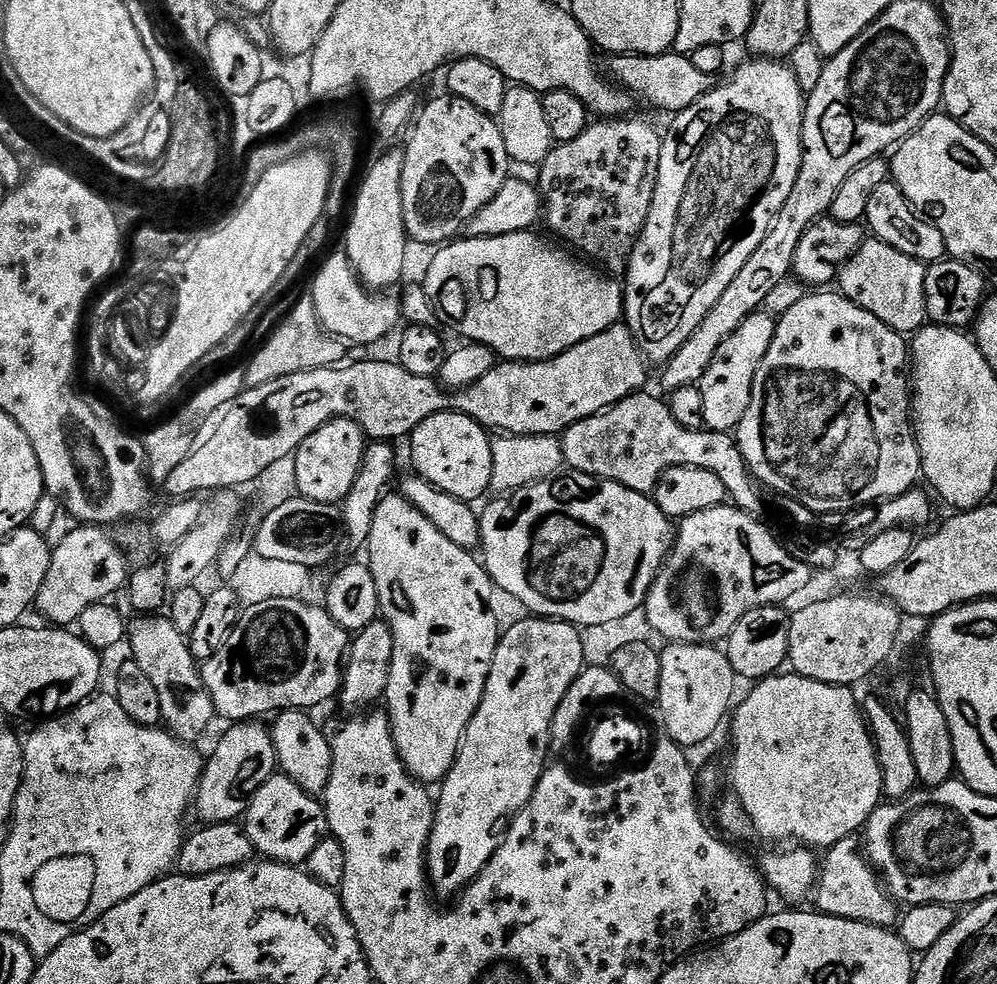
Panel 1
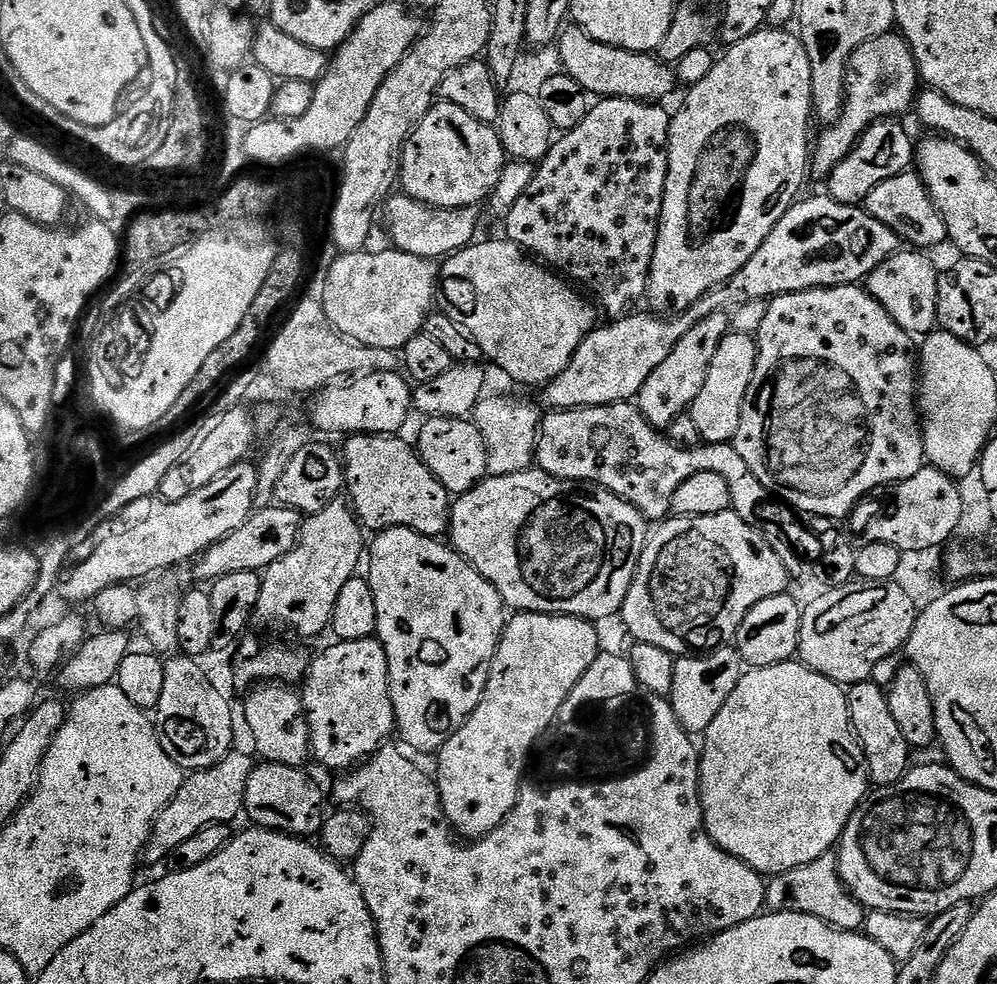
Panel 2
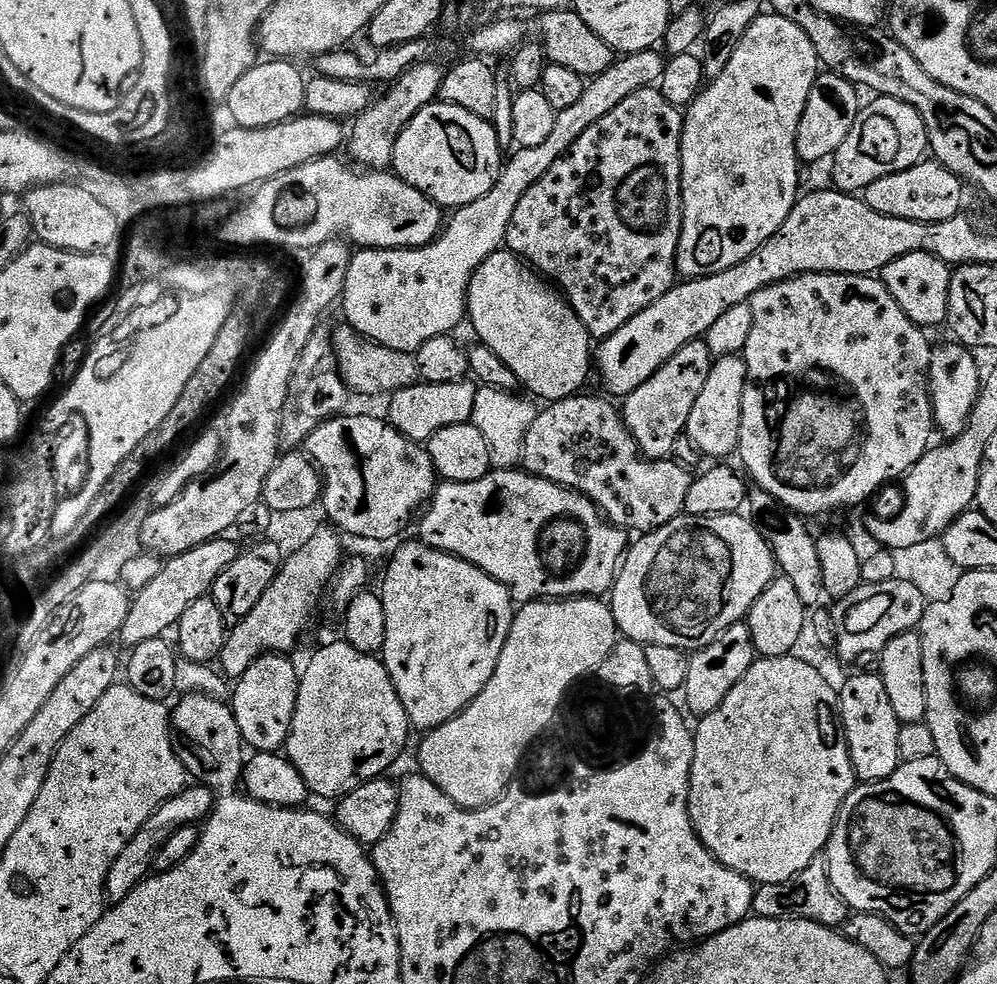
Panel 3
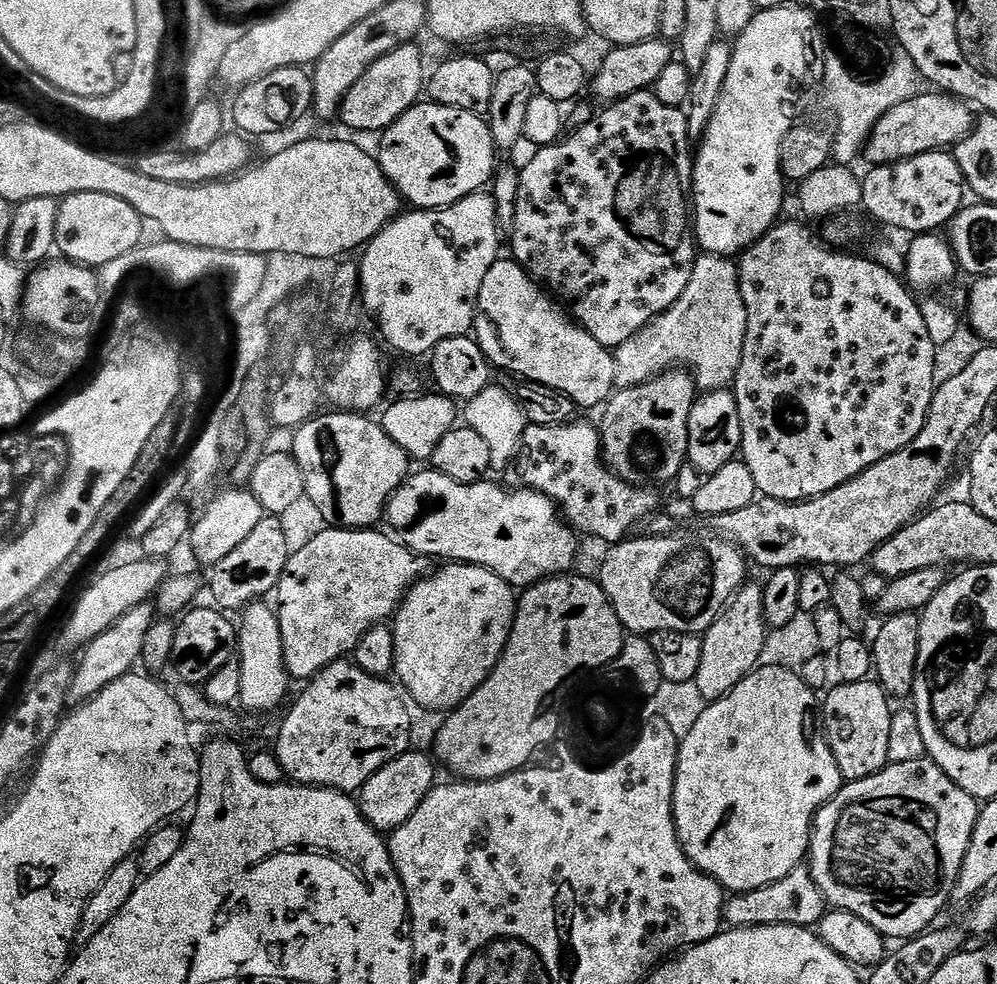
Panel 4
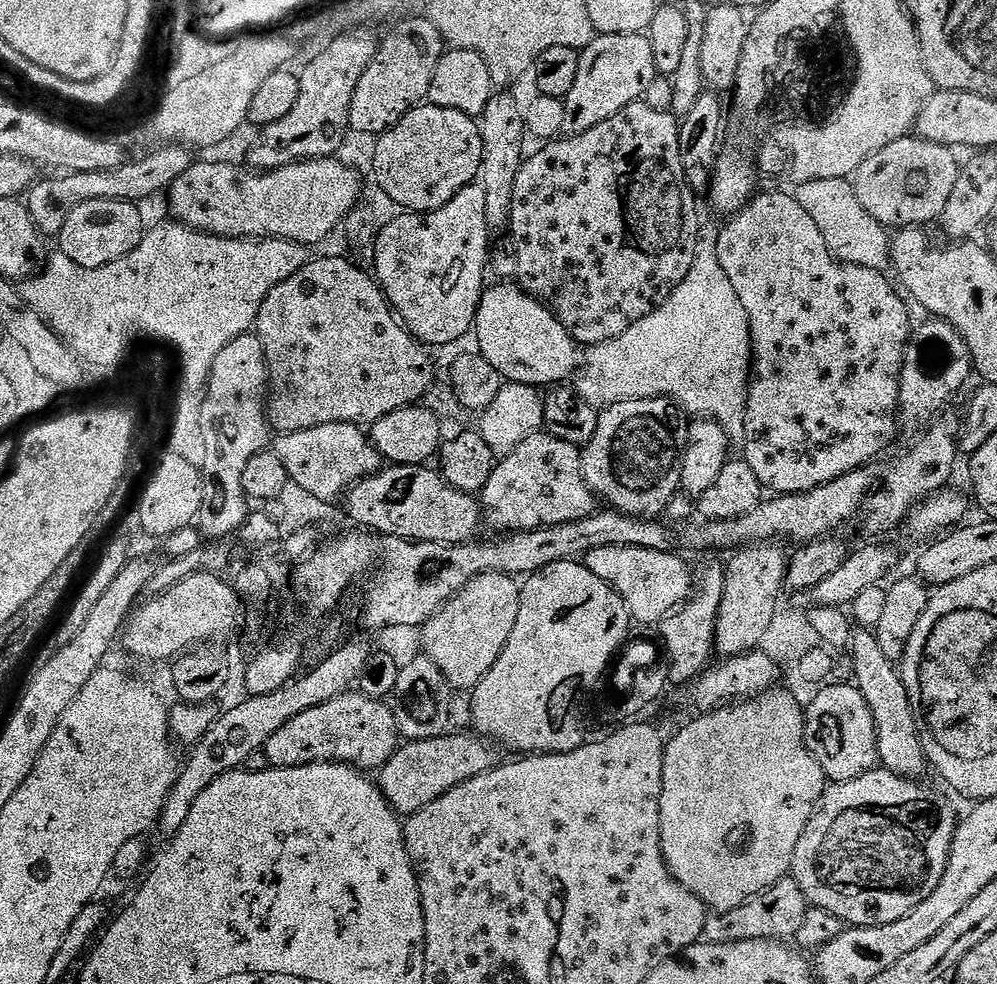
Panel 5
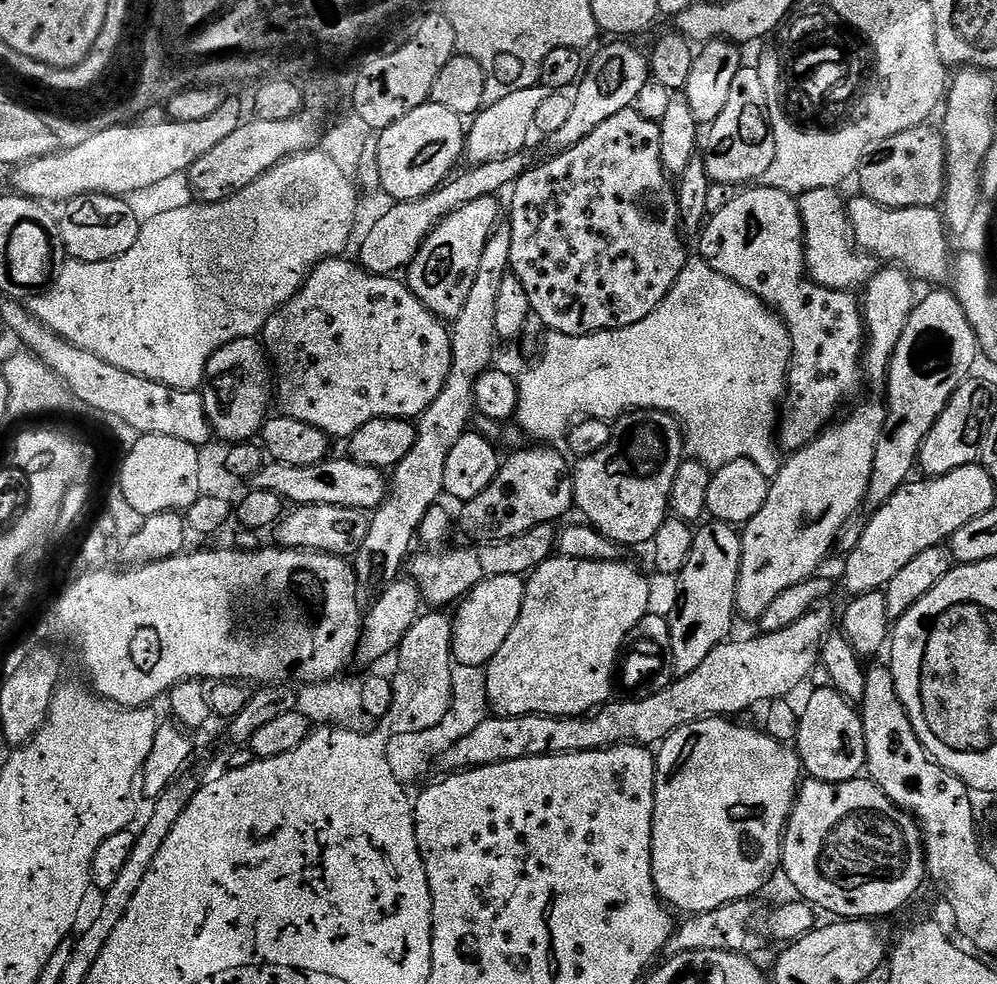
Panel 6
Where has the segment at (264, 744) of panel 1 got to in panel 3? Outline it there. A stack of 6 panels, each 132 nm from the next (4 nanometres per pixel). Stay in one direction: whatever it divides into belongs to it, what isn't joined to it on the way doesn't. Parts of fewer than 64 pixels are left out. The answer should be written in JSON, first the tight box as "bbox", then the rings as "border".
{"bbox":[104,786,213,902],"border":[[[203,786],[192,787],[185,787],[184,791],[179,792],[174,799],[165,802],[144,823],[142,830],[138,830],[138,834],[134,834],[134,838],[126,846],[126,850],[122,850],[122,854],[118,854],[118,858],[114,858],[114,866],[110,866],[110,874],[104,883],[104,890],[109,901],[119,902],[130,898],[130,894],[134,894],[136,887],[153,871],[158,850],[162,850],[162,846],[166,846],[170,834],[174,834],[176,830],[199,825],[212,815],[213,789]]]}

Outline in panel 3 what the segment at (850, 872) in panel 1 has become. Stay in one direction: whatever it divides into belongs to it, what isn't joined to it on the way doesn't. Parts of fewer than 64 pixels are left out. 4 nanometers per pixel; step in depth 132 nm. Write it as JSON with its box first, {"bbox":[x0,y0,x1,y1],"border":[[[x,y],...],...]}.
{"bbox":[752,858,850,929],"border":[[[820,858],[786,882],[759,885],[752,894],[752,912],[761,920],[809,920],[835,929],[844,925],[850,915],[847,902],[836,893],[830,882],[827,863]]]}

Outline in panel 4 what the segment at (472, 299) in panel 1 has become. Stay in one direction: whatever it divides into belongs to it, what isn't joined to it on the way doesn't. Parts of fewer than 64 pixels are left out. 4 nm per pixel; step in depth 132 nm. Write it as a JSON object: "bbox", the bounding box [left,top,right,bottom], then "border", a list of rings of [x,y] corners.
{"bbox":[474,258,617,410],"border":[[[497,258],[494,266],[490,266],[490,270],[486,270],[486,278],[482,282],[482,290],[478,294],[478,302],[476,303],[479,315],[477,315],[476,323],[474,325],[474,338],[480,344],[481,350],[486,354],[489,364],[495,366],[497,369],[505,368],[508,372],[513,372],[514,375],[520,376],[521,381],[529,384],[541,384],[547,388],[558,390],[562,394],[566,394],[574,403],[577,409],[584,410],[584,408],[596,408],[608,403],[610,397],[613,395],[614,389],[617,387],[616,383],[616,357],[609,349],[602,346],[602,342],[598,342],[598,338],[594,338],[588,333],[585,328],[580,327],[571,315],[541,285],[537,284],[535,280],[529,276],[523,266],[516,263],[511,258]]]}

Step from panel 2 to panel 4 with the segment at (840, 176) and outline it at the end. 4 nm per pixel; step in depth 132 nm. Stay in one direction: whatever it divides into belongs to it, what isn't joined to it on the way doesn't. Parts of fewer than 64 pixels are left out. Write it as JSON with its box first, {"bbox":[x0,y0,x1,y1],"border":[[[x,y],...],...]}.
{"bbox":[862,90,974,165],"border":[[[939,90],[926,92],[906,102],[898,102],[894,110],[888,110],[882,118],[878,118],[862,153],[863,159],[869,160],[869,165],[896,164],[918,154],[948,150],[969,136],[974,127],[973,109],[951,94]]]}

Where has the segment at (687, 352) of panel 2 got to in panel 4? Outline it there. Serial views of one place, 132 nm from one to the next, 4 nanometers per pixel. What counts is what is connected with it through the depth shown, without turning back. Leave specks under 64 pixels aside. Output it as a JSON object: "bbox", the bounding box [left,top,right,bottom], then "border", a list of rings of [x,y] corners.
{"bbox":[599,370,698,486],"border":[[[669,370],[652,377],[644,384],[633,388],[620,388],[603,405],[604,421],[599,421],[600,444],[604,447],[604,462],[614,474],[618,474],[628,484],[637,486],[671,485],[678,470],[688,459],[688,423],[690,410],[694,406],[698,389],[691,372],[687,370]]]}

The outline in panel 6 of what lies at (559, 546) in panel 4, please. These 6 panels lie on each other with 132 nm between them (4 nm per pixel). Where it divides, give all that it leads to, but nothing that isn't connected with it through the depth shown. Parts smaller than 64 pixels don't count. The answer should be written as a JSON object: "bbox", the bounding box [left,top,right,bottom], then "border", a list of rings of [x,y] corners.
{"bbox":[250,458,386,513],"border":[[[350,458],[325,459],[323,464],[310,468],[294,468],[275,462],[265,463],[250,484],[255,491],[278,494],[280,499],[292,506],[321,504],[322,506],[355,508],[367,513],[384,504],[386,500],[386,476],[381,469],[356,464]]]}

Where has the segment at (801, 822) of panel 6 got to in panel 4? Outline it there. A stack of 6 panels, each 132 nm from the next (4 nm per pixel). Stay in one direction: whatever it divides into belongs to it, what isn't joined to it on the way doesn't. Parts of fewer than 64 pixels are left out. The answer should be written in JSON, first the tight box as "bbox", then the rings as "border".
{"bbox":[810,758,981,942],"border":[[[921,758],[921,760],[904,760],[901,764],[889,763],[887,768],[883,768],[870,778],[845,783],[838,795],[816,813],[810,845],[810,867],[814,882],[818,882],[825,901],[832,908],[850,910],[854,914],[858,914],[858,918],[866,918],[866,922],[870,922],[870,926],[874,926],[874,930],[881,932],[889,941],[907,942],[913,936],[919,936],[920,933],[929,931],[937,923],[935,920],[939,918],[940,911],[950,904],[952,891],[956,889],[958,878],[962,874],[962,866],[966,862],[966,854],[970,850],[972,835],[976,833],[980,810],[981,805],[976,797],[966,794],[966,790],[962,790],[962,786],[953,782],[932,760]]]}

